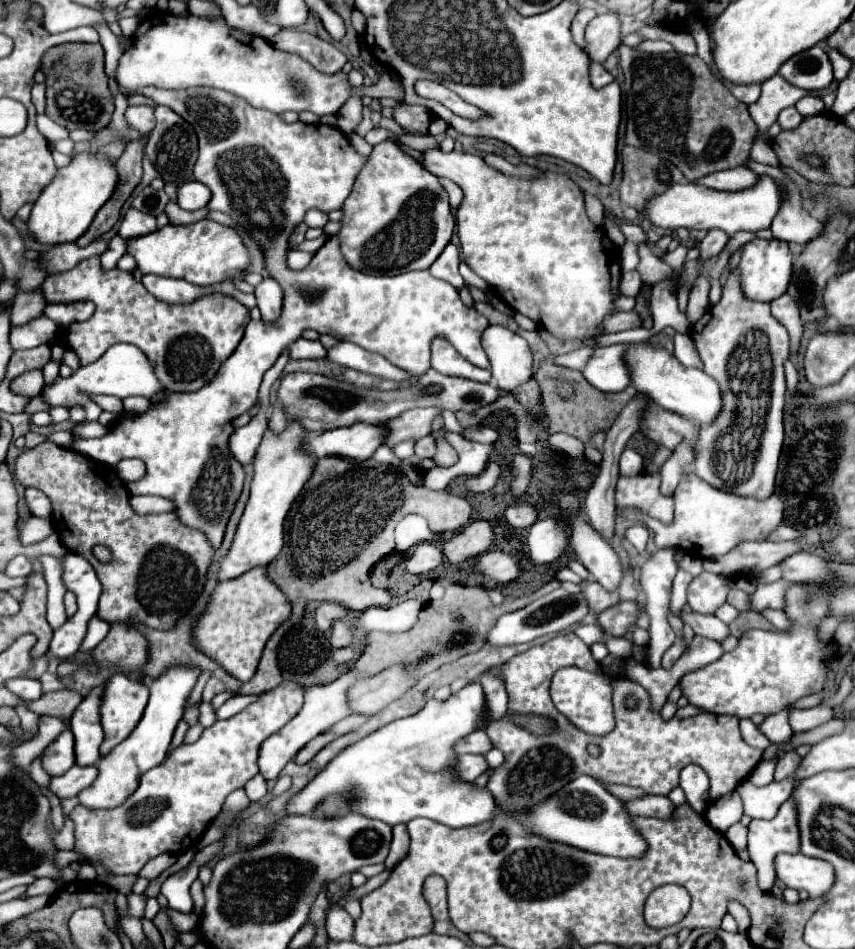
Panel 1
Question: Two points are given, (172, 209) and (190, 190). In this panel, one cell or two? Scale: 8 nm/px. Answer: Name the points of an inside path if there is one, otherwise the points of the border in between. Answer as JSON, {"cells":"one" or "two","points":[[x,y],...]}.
{"cells":"two","points":[[177,202],[179,204],[179,207],[182,207],[185,211],[198,211],[199,209],[207,208]]}

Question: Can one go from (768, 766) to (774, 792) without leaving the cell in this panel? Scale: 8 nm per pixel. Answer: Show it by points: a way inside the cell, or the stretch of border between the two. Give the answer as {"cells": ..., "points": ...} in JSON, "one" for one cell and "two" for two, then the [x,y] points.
{"cells":"two","points":[[749,779],[755,787],[764,787],[765,785],[772,783],[774,780]]}

